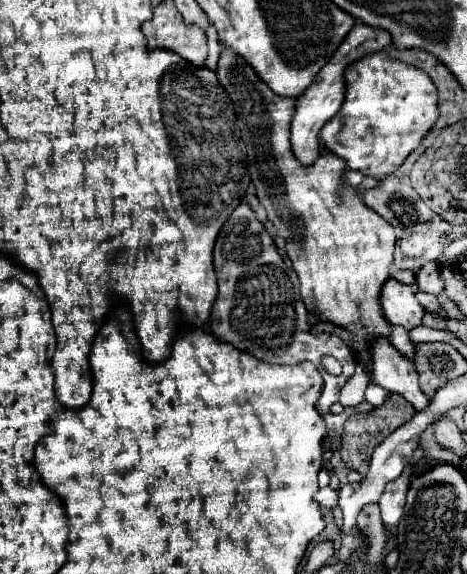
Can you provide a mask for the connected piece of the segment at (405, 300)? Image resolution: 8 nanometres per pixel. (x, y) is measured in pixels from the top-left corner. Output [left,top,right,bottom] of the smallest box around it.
[381,279,425,331]

